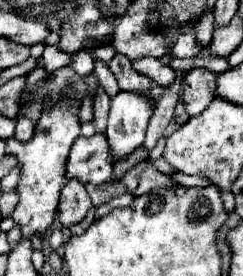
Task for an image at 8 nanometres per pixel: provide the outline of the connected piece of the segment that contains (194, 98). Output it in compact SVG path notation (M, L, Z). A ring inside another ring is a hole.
M194 68L184 76L182 102L190 116L200 114L209 106L214 97L216 82L218 82L218 74L206 68Z

